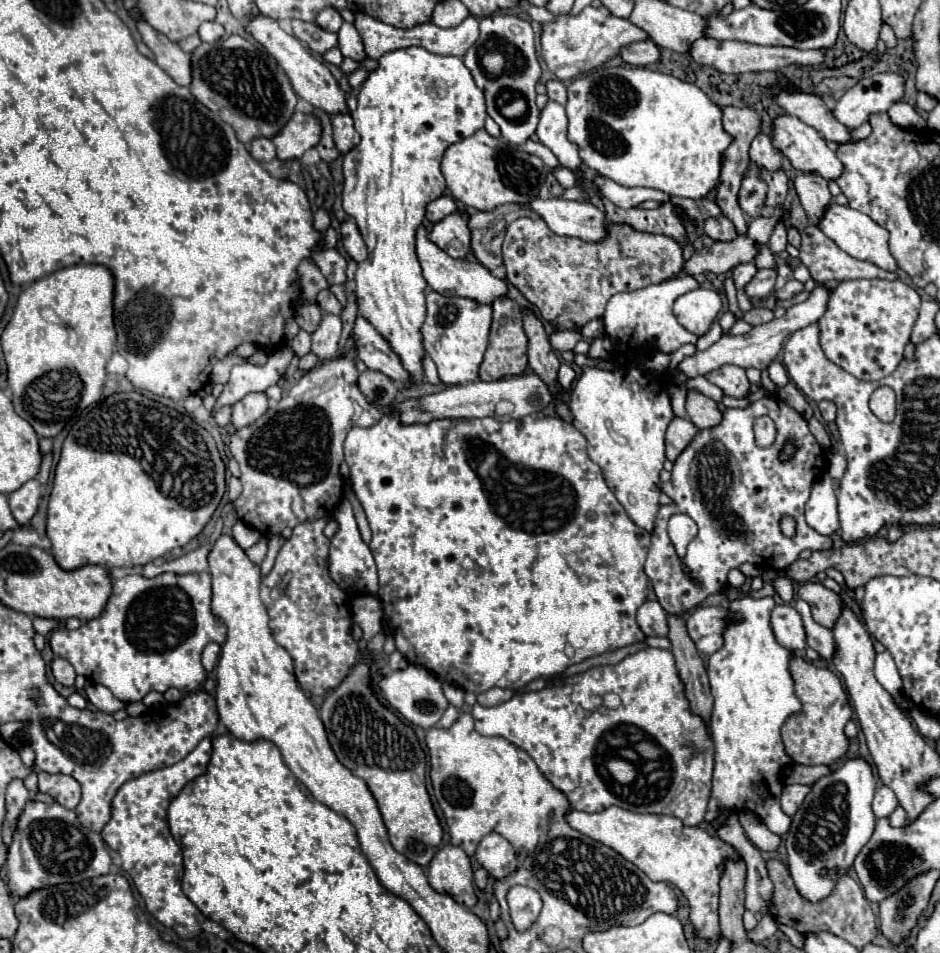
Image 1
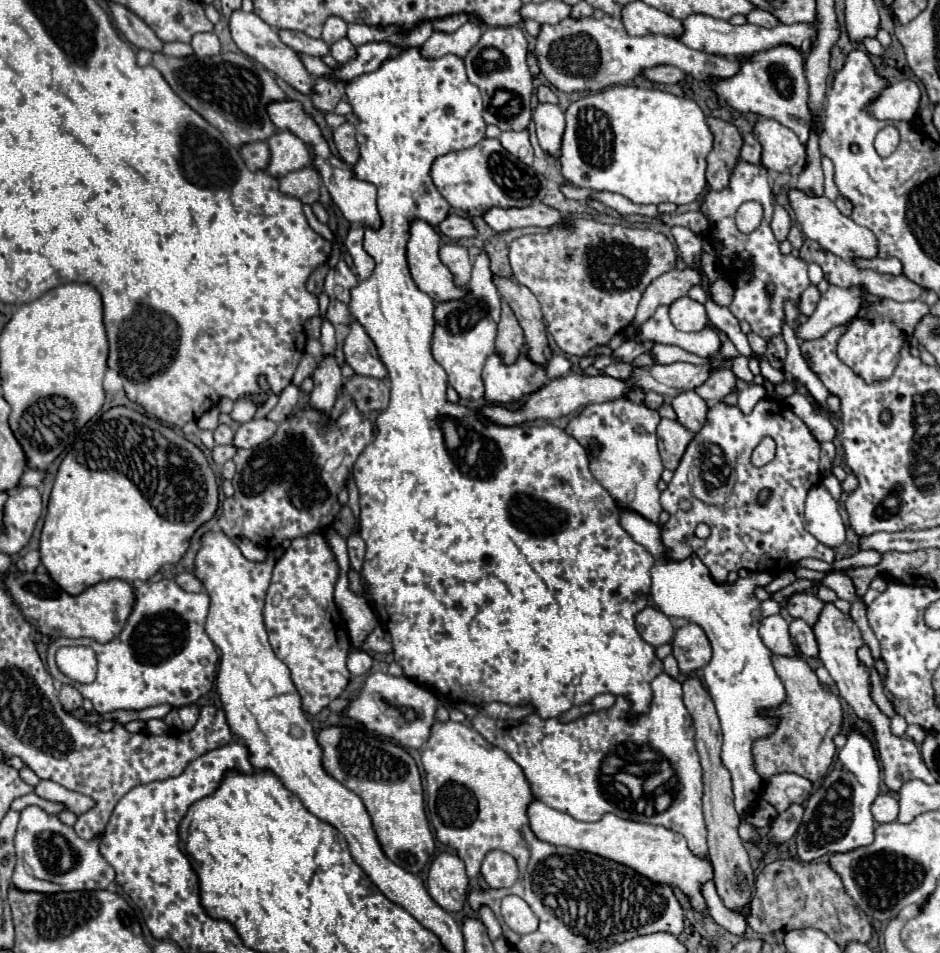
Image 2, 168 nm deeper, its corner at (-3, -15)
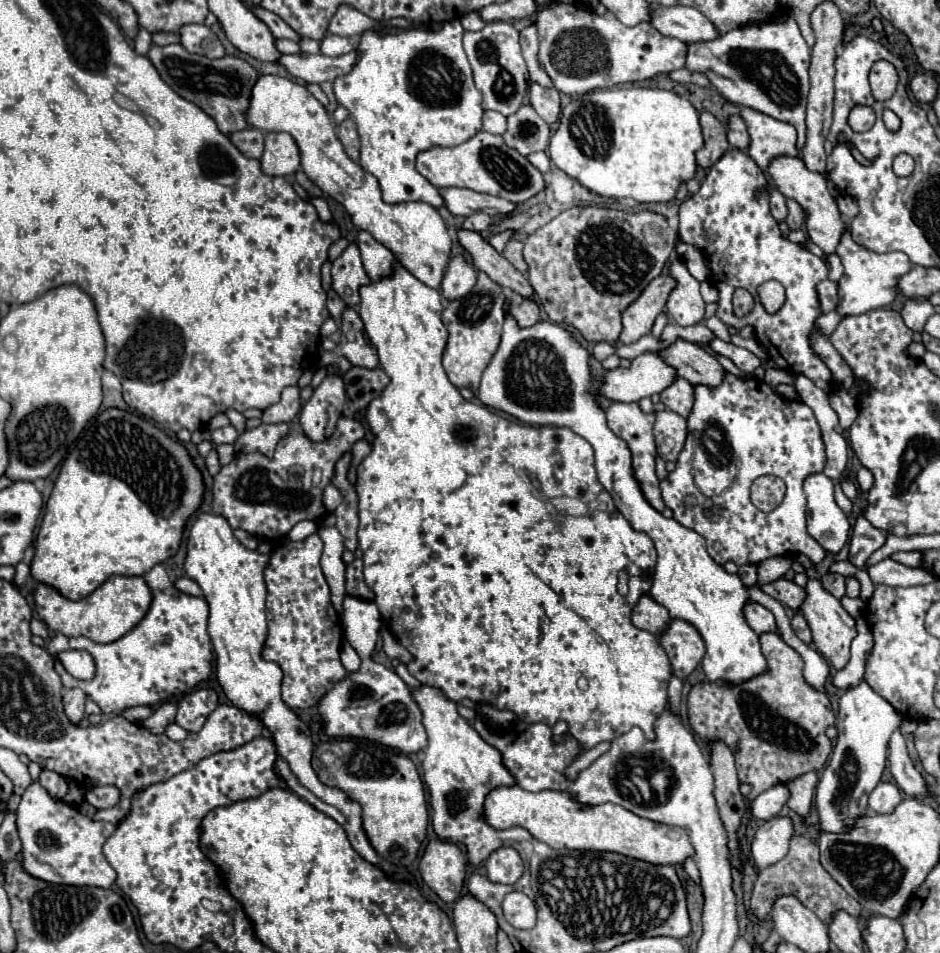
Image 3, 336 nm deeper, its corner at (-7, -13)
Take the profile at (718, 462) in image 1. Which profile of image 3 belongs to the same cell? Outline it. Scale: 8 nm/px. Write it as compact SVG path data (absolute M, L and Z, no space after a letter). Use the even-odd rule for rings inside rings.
M726 374L718 388L696 386L694 396L694 408L688 416L688 440L678 456L676 470L660 482L664 504L674 512L674 520L704 536L708 554L720 566L728 560L738 566L758 564L766 558L786 554L806 554L814 564L822 562L826 550L806 530L806 496L802 490L804 480L812 472L822 472L826 458L820 426L812 410L804 402L784 400L766 382L754 378L744 382L732 374ZM764 474L778 476L786 482L786 496L782 504L768 514L750 502L752 480Z

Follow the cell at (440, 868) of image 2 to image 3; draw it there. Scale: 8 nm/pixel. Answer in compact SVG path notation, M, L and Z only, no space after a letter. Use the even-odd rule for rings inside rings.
M432 840L420 860L420 874L440 900L456 902L466 880L466 858L456 844Z

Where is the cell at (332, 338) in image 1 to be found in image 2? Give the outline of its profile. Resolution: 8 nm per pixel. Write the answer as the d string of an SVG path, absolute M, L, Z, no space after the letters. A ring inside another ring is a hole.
M334 356L322 360L322 364L314 370L312 380L314 380L314 390L310 394L308 406L320 410L322 416L328 418L328 412L334 408L338 392L342 390L342 374Z

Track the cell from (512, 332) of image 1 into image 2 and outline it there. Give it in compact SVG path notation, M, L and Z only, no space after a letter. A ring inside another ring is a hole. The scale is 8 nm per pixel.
M502 304L502 318L498 324L498 338L496 338L496 352L502 354L506 364L510 364L518 358L524 344L526 344L524 332L522 332L512 308L508 308L508 304Z

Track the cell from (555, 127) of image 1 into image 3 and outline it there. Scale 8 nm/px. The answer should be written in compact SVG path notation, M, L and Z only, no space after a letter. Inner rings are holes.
M530 84L530 104L548 124L560 120L562 106L560 106L560 96L554 88L542 88L538 84Z

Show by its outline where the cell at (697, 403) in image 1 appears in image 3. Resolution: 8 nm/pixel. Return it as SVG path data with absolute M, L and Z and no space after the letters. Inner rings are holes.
M676 378L676 382L660 394L660 400L668 410L686 418L694 406L694 386L684 378Z

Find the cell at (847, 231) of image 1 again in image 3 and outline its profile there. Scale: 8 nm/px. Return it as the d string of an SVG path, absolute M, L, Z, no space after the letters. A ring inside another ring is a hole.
M776 158L776 162L770 164L770 176L774 178L778 190L790 198L796 200L802 210L806 212L806 230L808 230L808 238L812 238L812 242L816 246L820 246L824 250L824 254L834 254L836 246L840 244L840 238L844 232L848 232L848 224L842 218L838 204L834 200L834 196L828 192L826 188L826 178L822 174L812 174L810 170L806 170L804 162L800 158Z

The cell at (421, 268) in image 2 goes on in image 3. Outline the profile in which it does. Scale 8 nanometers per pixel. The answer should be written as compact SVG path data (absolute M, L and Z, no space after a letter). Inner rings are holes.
M260 76L260 82L256 82L252 88L252 110L248 110L248 124L264 132L292 134L300 148L302 170L306 176L322 192L342 202L354 226L368 230L410 274L414 274L422 284L440 290L450 260L452 242L438 210L424 202L386 204L382 200L378 180L348 158L324 106L304 86L282 76Z

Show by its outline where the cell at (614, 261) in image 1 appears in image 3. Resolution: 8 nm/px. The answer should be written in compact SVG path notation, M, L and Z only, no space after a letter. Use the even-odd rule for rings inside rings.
M572 206L530 234L524 240L522 254L528 264L528 280L534 288L536 300L552 322L576 328L588 342L614 344L622 332L624 310L636 302L636 298L656 276L662 274L662 268L674 252L676 240L678 232L668 226L664 216L654 212L626 214L598 206Z

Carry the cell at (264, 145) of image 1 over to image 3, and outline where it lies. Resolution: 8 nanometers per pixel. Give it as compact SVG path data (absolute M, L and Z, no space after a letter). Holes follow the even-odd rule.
M248 128L236 134L230 134L230 140L246 158L258 160L264 152L264 132L258 128Z

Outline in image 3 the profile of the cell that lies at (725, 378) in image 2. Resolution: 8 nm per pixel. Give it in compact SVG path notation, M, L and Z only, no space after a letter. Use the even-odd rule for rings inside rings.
M678 340L676 344L672 344L670 348L658 352L658 354L670 366L674 366L678 370L680 378L686 378L688 382L692 382L692 386L704 384L704 386L714 388L714 386L720 386L726 376L726 370L714 358L714 354L692 342Z

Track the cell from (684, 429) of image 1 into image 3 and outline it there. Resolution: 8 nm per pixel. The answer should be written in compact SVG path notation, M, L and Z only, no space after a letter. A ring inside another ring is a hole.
M672 410L656 412L656 424L654 424L654 438L658 456L666 462L676 462L678 454L684 448L684 440L688 436L686 418Z

